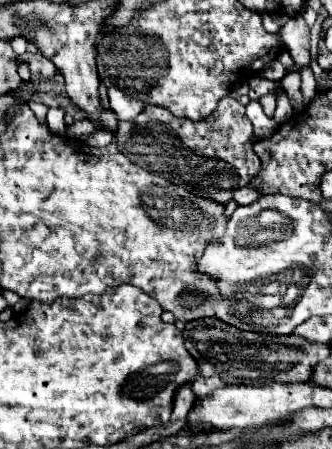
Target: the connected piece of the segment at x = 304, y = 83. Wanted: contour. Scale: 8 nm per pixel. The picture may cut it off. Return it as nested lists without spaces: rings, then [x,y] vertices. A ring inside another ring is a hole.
[[[292,66],[292,70],[296,70],[298,74],[301,76],[301,91],[302,96],[304,97],[305,105],[308,106],[310,100],[316,96],[316,80],[314,80],[314,74],[312,74],[312,70],[308,68],[308,66]]]

